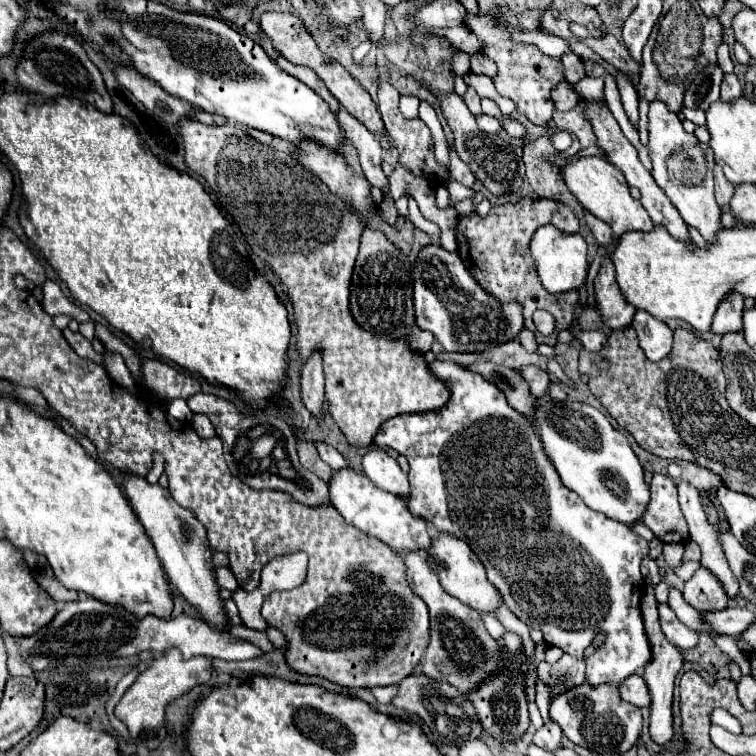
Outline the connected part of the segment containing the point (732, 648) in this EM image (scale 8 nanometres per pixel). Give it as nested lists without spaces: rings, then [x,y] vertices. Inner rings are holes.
[[[714,635],[712,639],[714,639],[714,645],[716,645],[722,653],[726,653],[728,657],[732,657],[738,665],[742,665],[742,661],[746,661],[746,657],[744,657],[742,651],[738,649],[734,637],[730,637],[730,635]]]

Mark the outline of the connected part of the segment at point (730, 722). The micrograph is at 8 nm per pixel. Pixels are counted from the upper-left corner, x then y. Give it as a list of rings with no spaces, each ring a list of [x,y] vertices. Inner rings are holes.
[[[714,709],[714,711],[710,713],[710,721],[712,721],[712,725],[720,725],[720,727],[728,729],[728,731],[734,733],[734,735],[738,735],[738,729],[742,729],[740,721],[736,721],[736,719],[734,719],[732,715],[728,715],[724,709]]]

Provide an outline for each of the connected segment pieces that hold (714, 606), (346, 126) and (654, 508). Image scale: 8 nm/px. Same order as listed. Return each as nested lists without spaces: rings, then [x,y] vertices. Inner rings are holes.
[[[700,567],[690,581],[686,581],[682,589],[684,599],[696,609],[696,611],[722,611],[728,607],[728,595],[718,581],[718,577],[706,569]]]
[[[343,107],[338,111],[336,119],[348,137],[348,141],[356,147],[356,153],[360,157],[362,171],[366,179],[380,189],[386,189],[386,175],[382,173],[382,149],[380,143],[376,141],[374,133],[368,131],[358,119],[354,119]]]
[[[654,475],[650,501],[640,519],[662,543],[686,543],[688,525],[678,505],[676,483],[668,475]]]

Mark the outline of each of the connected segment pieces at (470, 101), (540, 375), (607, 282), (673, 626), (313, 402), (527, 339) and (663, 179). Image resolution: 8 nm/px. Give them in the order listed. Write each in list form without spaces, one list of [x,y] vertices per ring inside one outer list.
[[[468,87],[466,95],[464,95],[464,103],[468,105],[468,109],[470,109],[474,115],[480,115],[480,113],[482,113],[482,109],[480,109],[480,97],[478,97],[478,93],[476,93],[472,87]]]
[[[528,365],[528,367],[522,367],[518,373],[528,383],[532,397],[542,397],[546,393],[546,389],[550,385],[550,375],[544,369],[540,369],[536,365]]]
[[[604,261],[598,277],[594,279],[594,301],[594,307],[600,313],[606,327],[610,327],[612,331],[622,331],[624,327],[630,327],[636,309],[624,303],[610,261]]]
[[[658,603],[658,615],[660,615],[662,633],[672,645],[676,645],[680,649],[692,649],[698,645],[696,631],[688,629],[684,623],[680,623],[678,617],[674,615],[674,611],[666,603]]]
[[[314,355],[302,371],[302,403],[312,415],[322,415],[324,407],[324,375],[320,357]]]
[[[522,329],[522,331],[520,331],[520,335],[518,335],[518,341],[520,341],[520,345],[522,345],[526,351],[537,351],[538,343],[535,339],[534,334],[528,329]]]
[[[662,101],[650,103],[650,159],[652,159],[652,177],[666,197],[678,207],[682,219],[700,231],[708,243],[716,243],[716,235],[722,229],[720,207],[714,199],[714,155],[710,145],[698,143],[698,139],[684,131],[676,113],[672,113]]]

